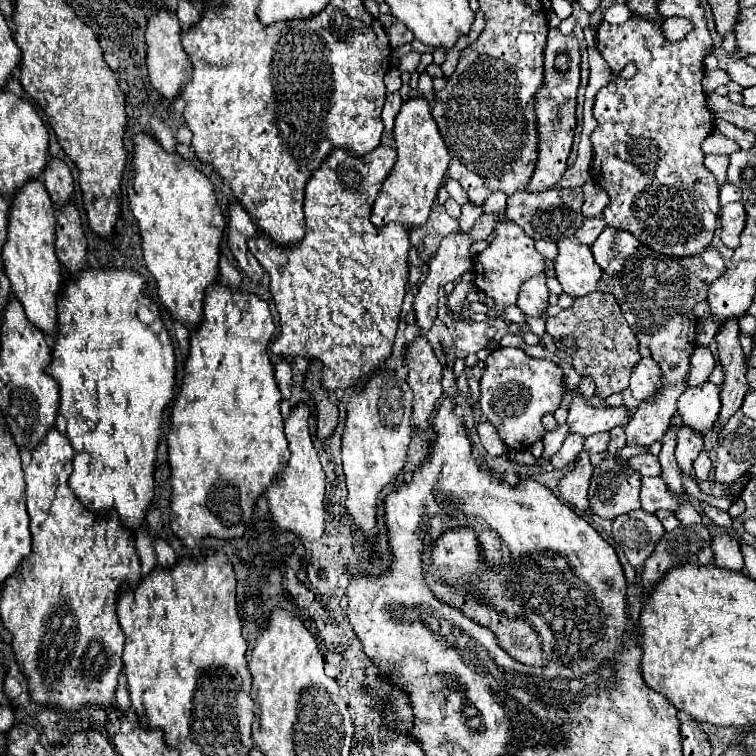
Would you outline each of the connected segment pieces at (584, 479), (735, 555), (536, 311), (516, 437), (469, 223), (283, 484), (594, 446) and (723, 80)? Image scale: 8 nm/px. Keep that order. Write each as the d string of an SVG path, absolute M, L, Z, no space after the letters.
M582 452L574 464L574 470L562 476L562 480L558 482L558 494L566 506L578 510L588 508L588 484L590 484L592 470L594 468L590 464L590 458Z
M720 534L712 538L712 550L714 550L714 564L728 570L742 570L744 558L740 552L740 544L730 534Z
M540 274L538 278L532 278L528 282L528 286L522 286L522 294L518 296L518 308L526 314L526 316L544 316L546 308L548 308L548 286L546 286L546 276Z
M496 348L488 354L484 364L486 368L480 380L482 396L478 400L484 418L496 426L502 442L510 450L528 450L546 432L542 416L546 412L554 412L566 392L562 370L550 360L528 356L522 348Z
M466 202L462 206L462 216L460 216L460 232L466 234L474 228L474 222L482 216L482 206L476 206L472 202Z
M300 404L292 410L290 418L286 420L286 438L290 444L290 460L288 468L282 472L282 478L278 478L268 490L266 490L266 500L272 512L274 522L282 530L290 530L302 540L318 540L324 534L324 486L326 486L326 476L318 460L318 452L312 444L310 432L308 432L308 418L310 410L306 404Z
M600 432L600 434L594 434L590 438L586 438L584 442L584 450L588 454L596 454L596 452L604 452L608 448L608 432Z
M719 69L712 71L705 71L704 74L704 90L706 90L706 94L710 94L716 86L720 86L720 84L728 84L730 82L730 76L728 74L719 74Z

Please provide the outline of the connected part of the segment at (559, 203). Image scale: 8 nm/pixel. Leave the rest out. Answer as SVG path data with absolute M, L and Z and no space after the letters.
M550 188L546 192L522 192L508 198L506 218L516 222L524 228L524 232L538 240L560 240L566 236L574 236L578 226L582 226L584 216L580 214L580 208L584 204L584 192L580 188Z

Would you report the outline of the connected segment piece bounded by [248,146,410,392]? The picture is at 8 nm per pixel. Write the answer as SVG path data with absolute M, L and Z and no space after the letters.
M380 146L378 150L374 150L374 154L366 154L366 158L358 158L354 154L350 154L348 150L332 150L330 158L326 158L326 162L314 172L314 176L308 180L306 184L306 196L304 196L304 216L306 216L306 236L300 244L296 246L286 246L280 248L276 246L268 236L258 234L256 238L250 238L250 252L256 256L256 260L262 264L262 268L268 272L270 276L270 294L276 302L276 310L280 314L280 326L282 332L280 336L274 340L272 344L272 352L280 358L306 358L306 360L320 360L324 370L322 370L322 386L328 392L336 392L336 390L346 390L352 388L360 382L364 382L372 372L376 372L392 354L392 346L394 346L394 336L398 330L398 322L400 322L400 312L402 312L402 302L404 302L404 294L406 294L406 282L408 282L408 252L410 252L410 238L408 232L402 224L390 224L384 226L382 230L378 230L376 226L372 226L370 222L370 212L374 206L374 200L378 198L378 194L382 192L382 182L386 180L386 176L390 174L390 170L396 164L396 150L388 148L388 146Z

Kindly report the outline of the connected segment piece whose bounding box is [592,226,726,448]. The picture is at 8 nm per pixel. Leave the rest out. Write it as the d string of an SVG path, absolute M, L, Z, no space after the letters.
M606 226L592 244L592 254L604 270L598 290L608 290L616 296L630 330L636 334L640 344L650 348L652 358L662 368L662 378L666 384L664 392L658 398L640 404L630 424L626 426L626 444L632 446L634 442L636 446L648 448L668 430L670 420L676 414L676 400L686 390L684 378L688 374L690 356L696 346L698 326L692 308L706 300L710 284L726 274L726 264L720 252L712 246L694 258L670 258L646 248L630 232L610 226Z

